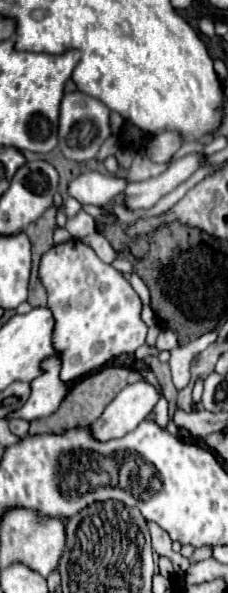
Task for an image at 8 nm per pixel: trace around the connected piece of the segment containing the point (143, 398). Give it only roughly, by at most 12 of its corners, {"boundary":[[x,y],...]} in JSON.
{"boundary":[[150,383],[124,387],[90,425],[110,441],[136,429],[160,393]]}

